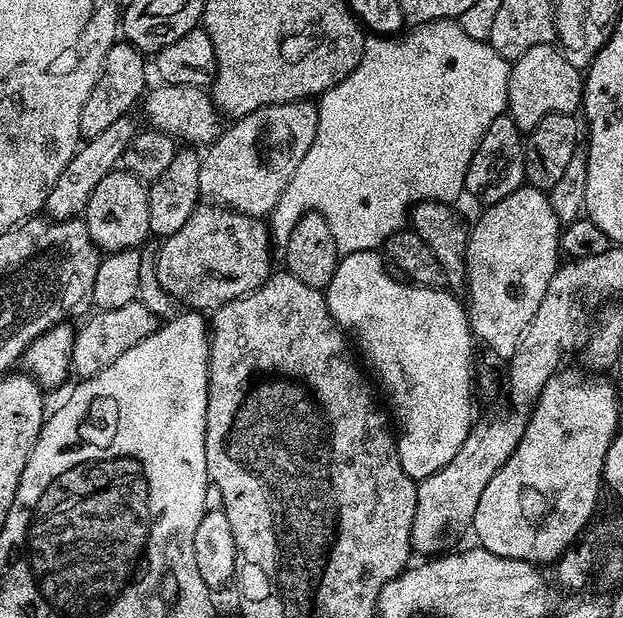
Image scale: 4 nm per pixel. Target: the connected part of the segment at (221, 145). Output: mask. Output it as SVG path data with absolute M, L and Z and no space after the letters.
M299 100L297 102L285 102L284 104L272 104L264 108L256 108L256 112L246 114L244 117L231 121L218 135L215 142L211 142L205 147L201 155L200 164L200 195L207 203L217 204L231 210L238 210L241 214L251 214L254 218L262 218L269 215L270 211L276 208L276 200L280 200L280 192L288 188L288 180L292 180L292 172L296 172L296 167L300 165L300 160L304 160L304 152L312 148L312 140L316 136L316 124L318 123L318 107L313 101Z

